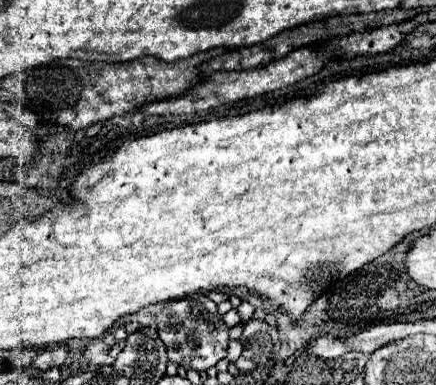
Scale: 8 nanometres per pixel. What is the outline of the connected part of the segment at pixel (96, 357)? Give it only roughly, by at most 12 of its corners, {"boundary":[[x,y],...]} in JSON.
{"boundary":[[93,339],[83,355],[93,365],[109,365],[109,347]]}

